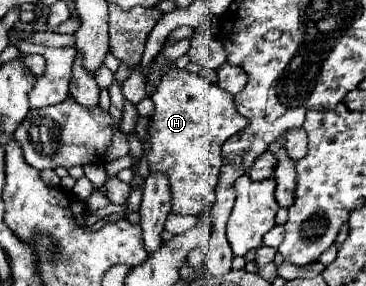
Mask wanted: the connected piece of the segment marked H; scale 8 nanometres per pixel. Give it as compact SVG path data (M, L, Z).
M169 65L151 93L151 101L155 103L155 111L149 125L149 143L151 149L145 155L149 173L165 173L169 177L171 189L171 213L177 215L199 215L215 203L215 185L219 181L221 171L221 147L233 135L245 131L249 127L247 117L241 117L235 109L233 95L223 91L217 85L207 83L199 73L189 73L187 69L177 69Z

